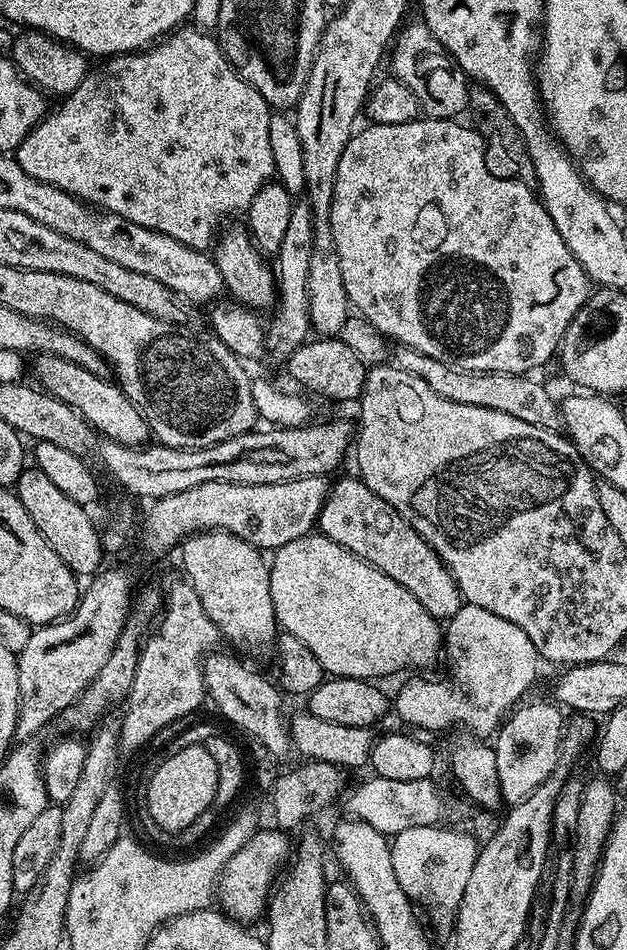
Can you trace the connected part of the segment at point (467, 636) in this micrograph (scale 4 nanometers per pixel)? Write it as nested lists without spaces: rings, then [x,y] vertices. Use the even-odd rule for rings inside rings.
[[[467,602],[457,607],[455,614],[445,625],[444,656],[448,658],[448,676],[438,681],[412,678],[401,686],[396,696],[394,694],[394,714],[396,712],[404,723],[434,732],[450,724],[464,724],[477,737],[491,737],[501,727],[509,712],[524,698],[522,696],[531,686],[540,666],[536,647],[521,627],[492,614],[490,610],[483,610],[480,606]]]

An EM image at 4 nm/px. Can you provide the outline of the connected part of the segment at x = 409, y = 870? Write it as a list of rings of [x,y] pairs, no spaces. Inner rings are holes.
[[[413,830],[400,832],[391,839],[391,861],[398,884],[417,905],[422,904],[428,910],[428,916],[434,927],[451,931],[455,925],[457,910],[460,908],[462,895],[466,890],[466,883],[470,880],[470,873],[477,861],[479,841],[466,832],[440,832],[444,830]]]

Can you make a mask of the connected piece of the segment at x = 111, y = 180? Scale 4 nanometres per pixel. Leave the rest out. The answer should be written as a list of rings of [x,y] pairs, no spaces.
[[[181,26],[175,32],[163,37],[159,42],[138,52],[126,52],[122,56],[113,56],[93,67],[78,82],[78,86],[59,101],[60,109],[49,111],[40,123],[35,124],[26,134],[26,138],[15,150],[14,157],[18,166],[42,183],[58,187],[77,199],[87,202],[106,212],[121,215],[130,223],[137,223],[140,227],[148,227],[152,231],[160,231],[177,239],[188,247],[208,250],[213,247],[222,223],[227,216],[236,216],[247,213],[250,202],[258,190],[269,183],[274,176],[274,158],[270,152],[270,120],[273,113],[270,106],[242,77],[236,73],[231,62],[225,58],[220,49],[220,41],[215,35],[201,30],[195,26]]]

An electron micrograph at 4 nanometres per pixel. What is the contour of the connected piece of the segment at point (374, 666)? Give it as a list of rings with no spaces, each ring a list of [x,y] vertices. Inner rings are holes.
[[[309,534],[294,542],[286,542],[286,546],[277,548],[271,553],[268,573],[270,574],[270,598],[274,598],[277,625],[287,635],[306,642],[306,646],[310,646],[310,651],[314,653],[314,658],[318,658],[318,662],[322,662],[324,671],[329,677],[349,676],[355,680],[375,681],[376,676],[388,676],[391,672],[402,671],[403,668],[424,668],[427,664],[435,662],[436,655],[441,655],[441,621],[433,618],[426,610],[426,606],[422,606],[422,602],[418,602],[418,598],[414,598],[414,594],[410,594],[410,590],[406,590],[406,586],[398,586],[398,582],[394,582],[394,578],[382,574],[382,570],[370,566],[365,560],[358,559],[354,554],[350,554],[350,550],[338,546],[338,542],[334,542],[330,538],[319,534]]]

